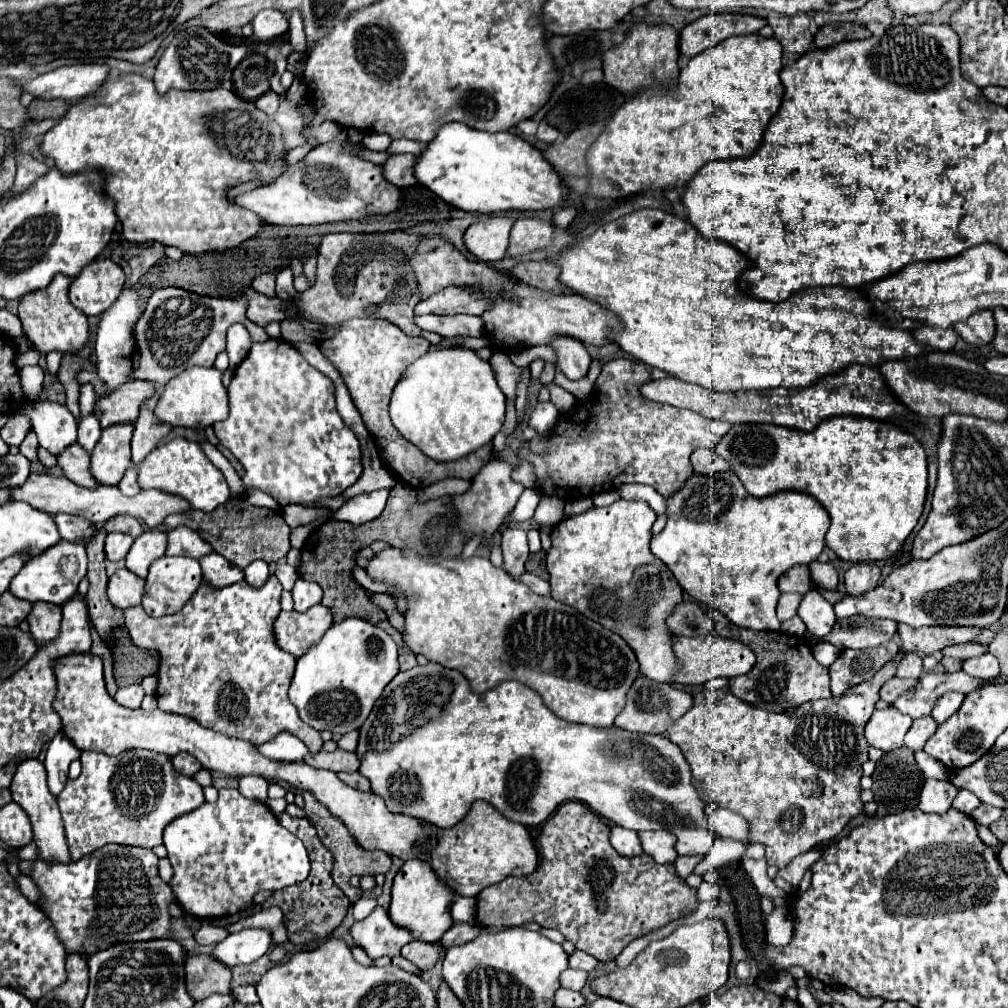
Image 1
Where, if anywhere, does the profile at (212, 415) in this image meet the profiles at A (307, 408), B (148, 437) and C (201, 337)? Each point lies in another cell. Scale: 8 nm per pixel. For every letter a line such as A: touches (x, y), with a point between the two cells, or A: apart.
A: touches (228, 408)
B: touches (155, 415)
C: touches (184, 370)

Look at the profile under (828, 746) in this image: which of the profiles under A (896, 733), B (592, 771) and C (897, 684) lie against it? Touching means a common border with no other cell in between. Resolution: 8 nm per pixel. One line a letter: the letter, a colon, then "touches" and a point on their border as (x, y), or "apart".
A: touches (864, 728)
B: touches (689, 768)
C: touches (883, 685)

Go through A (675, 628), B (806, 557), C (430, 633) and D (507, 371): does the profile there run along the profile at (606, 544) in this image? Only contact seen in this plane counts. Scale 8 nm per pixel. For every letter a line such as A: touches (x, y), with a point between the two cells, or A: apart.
A: touches (668, 616)
B: touches (665, 565)
C: touches (601, 626)
D: apart

